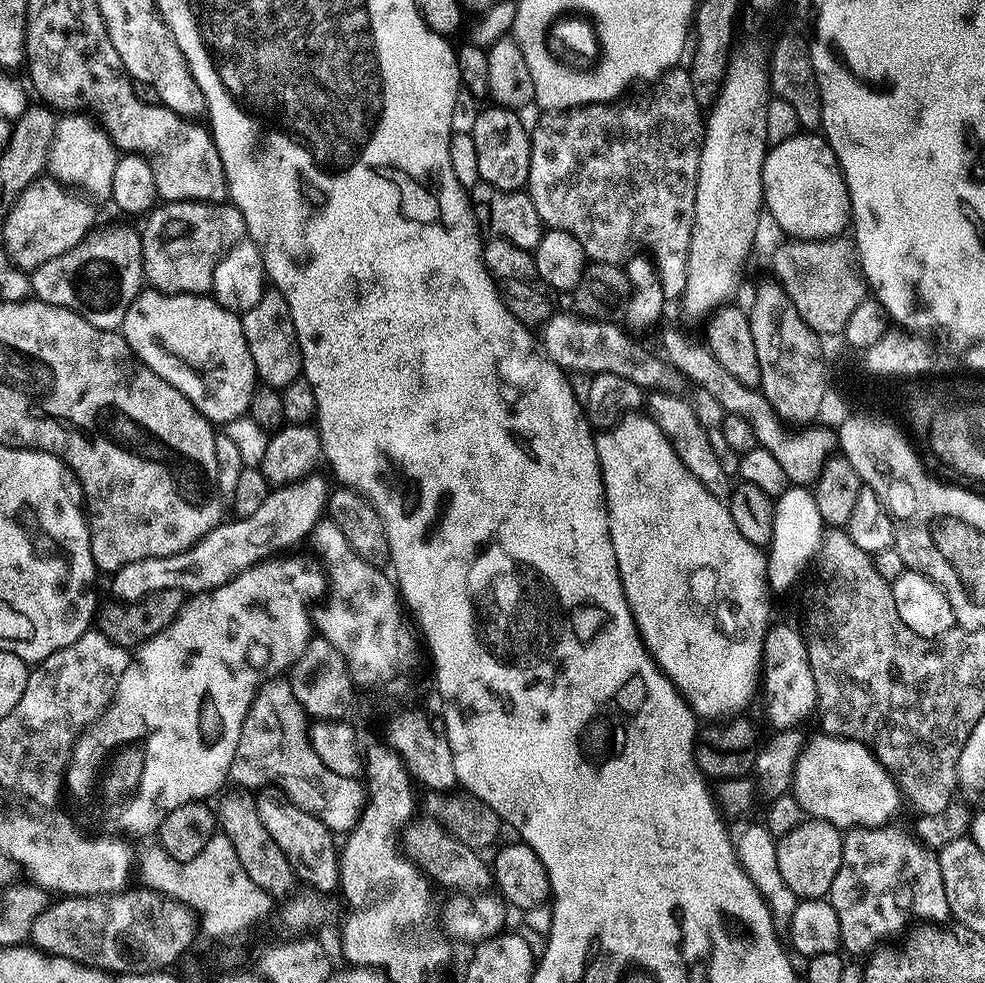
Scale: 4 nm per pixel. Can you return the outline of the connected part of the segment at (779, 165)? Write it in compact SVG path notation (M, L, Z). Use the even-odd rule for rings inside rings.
M797 134L786 138L786 142L771 145L762 166L762 186L767 215L772 215L773 222L782 231L788 232L784 234L789 237L797 240L831 240L833 236L841 235L845 231L843 228L851 225L852 203L844 171L823 135Z

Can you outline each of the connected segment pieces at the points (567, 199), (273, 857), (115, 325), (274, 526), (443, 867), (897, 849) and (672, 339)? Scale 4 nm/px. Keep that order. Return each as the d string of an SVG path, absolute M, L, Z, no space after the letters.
M683 67L669 68L649 88L652 89L633 104L583 104L581 108L545 111L536 129L533 127L530 132L532 169L526 191L545 229L557 228L574 234L589 261L620 264L641 250L647 253L656 265L656 275L663 290L662 318L676 322L682 316L680 301L683 301L686 290L696 183L700 173L700 146L706 120L701 104L694 98L690 74Z
M234 790L218 806L218 824L221 831L232 842L244 870L260 888L264 889L271 897L277 898L288 893L296 875L292 864L282 852L269 830L262 823L261 814L257 810L255 797L246 790Z
M137 229L100 231L85 236L74 250L66 250L66 254L58 254L58 258L50 258L50 262L42 262L42 266L35 268L30 273L32 292L35 299L68 308L94 326L116 330L123 325L126 310L130 310L145 287L144 247Z
M319 474L303 476L293 484L277 487L269 491L266 502L262 502L254 514L221 522L194 546L178 554L142 558L111 573L112 592L116 595L113 597L120 602L143 602L155 592L171 588L185 594L195 594L222 586L247 568L253 568L255 564L261 564L263 560L275 557L285 550L295 549L292 547L299 540L307 541L316 523L325 515L329 495L328 480Z
M413 819L402 840L408 859L414 860L429 877L435 878L438 884L438 879L440 879L440 884L444 888L456 888L452 890L466 896L479 896L487 893L494 884L494 872L489 861L487 864L480 857L483 855L477 849L466 846L461 840L451 836L437 820L420 819Z
M892 827L850 828L843 833L842 866L838 866L838 874L834 874L834 882L826 899L838 914L840 943L852 952L871 953L883 936L892 936L900 931L903 933L909 927L908 920L944 922L950 916L939 855L915 835L907 836L902 829Z
M668 326L668 329L664 332L662 355L685 381L693 380L698 387L705 388L724 407L723 411L725 413L734 413L738 414L739 417L745 417L750 426L753 427L754 436L759 447L766 448L771 453L775 451L784 432L780 429L779 417L759 388L748 388L742 382L738 382L738 378L734 378L734 374L730 374L724 369L718 362L718 358L714 358L714 354L707 346L701 341L699 344L698 341L683 336L676 329L676 326Z

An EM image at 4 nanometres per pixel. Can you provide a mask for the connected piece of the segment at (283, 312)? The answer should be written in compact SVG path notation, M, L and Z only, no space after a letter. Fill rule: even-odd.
M265 290L258 306L243 313L246 346L250 346L250 358L254 358L256 375L269 388L284 389L290 382L301 379L304 371L298 334L294 330L294 318L286 298L275 290Z

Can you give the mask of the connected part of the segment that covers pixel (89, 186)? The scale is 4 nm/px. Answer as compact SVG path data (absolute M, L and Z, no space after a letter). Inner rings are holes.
M64 114L56 123L56 137L48 155L47 171L60 183L83 190L89 197L111 197L118 149L111 136L88 114Z

